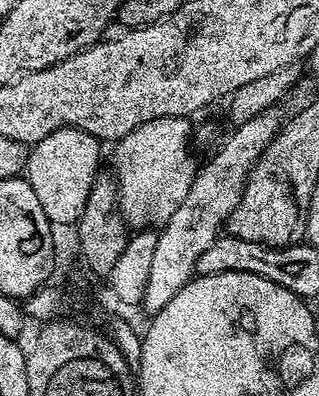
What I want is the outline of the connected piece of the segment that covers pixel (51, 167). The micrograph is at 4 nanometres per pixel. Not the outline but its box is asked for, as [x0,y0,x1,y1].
[24,126,101,225]

